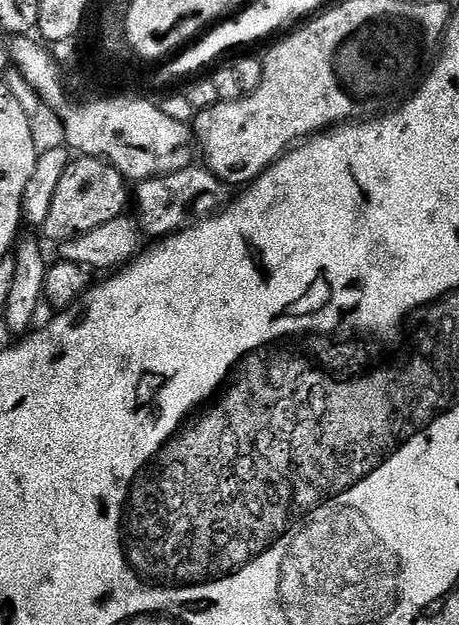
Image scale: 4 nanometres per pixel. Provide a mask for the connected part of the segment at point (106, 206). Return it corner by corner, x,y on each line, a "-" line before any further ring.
79,156
77,159
71,160
70,166
64,171
64,176
60,178
59,186
56,187
56,195
52,195
52,211
48,211
44,232
55,243
71,241
74,237
84,235
88,231
108,223
108,219
123,216
127,212
126,197
128,201
128,189
126,193
126,188
128,188
128,182
122,176
122,172
115,165
108,164
102,158

